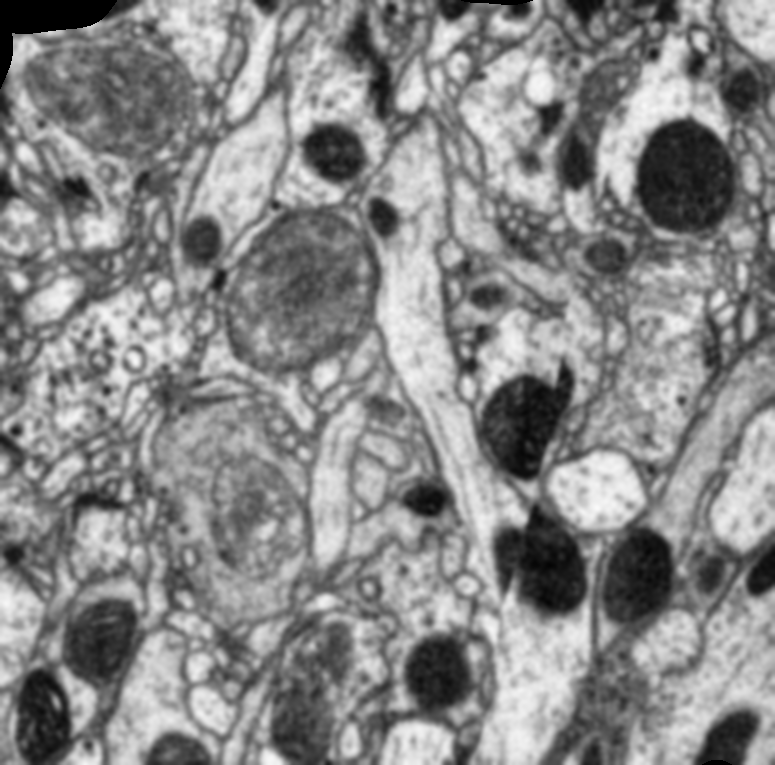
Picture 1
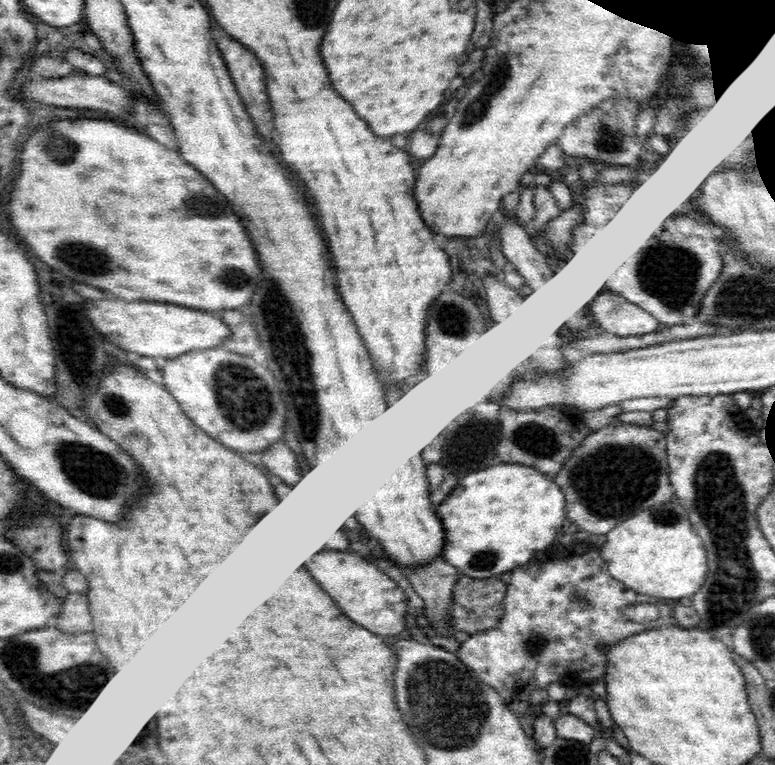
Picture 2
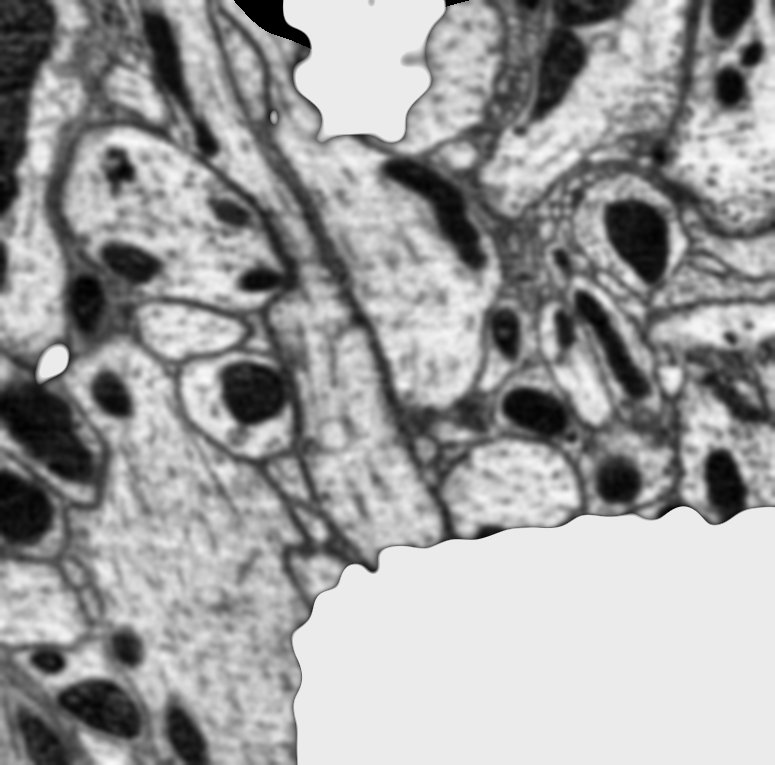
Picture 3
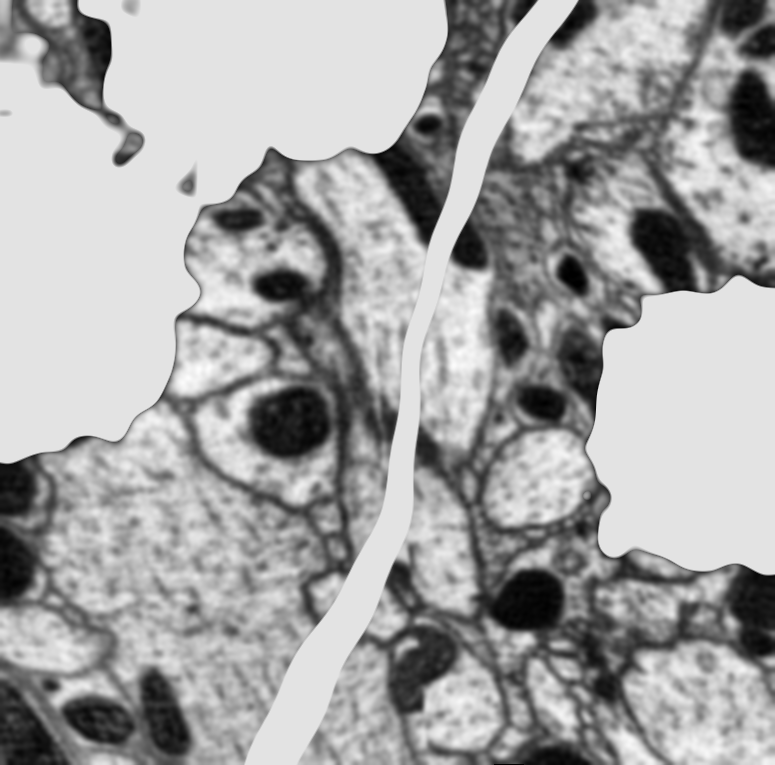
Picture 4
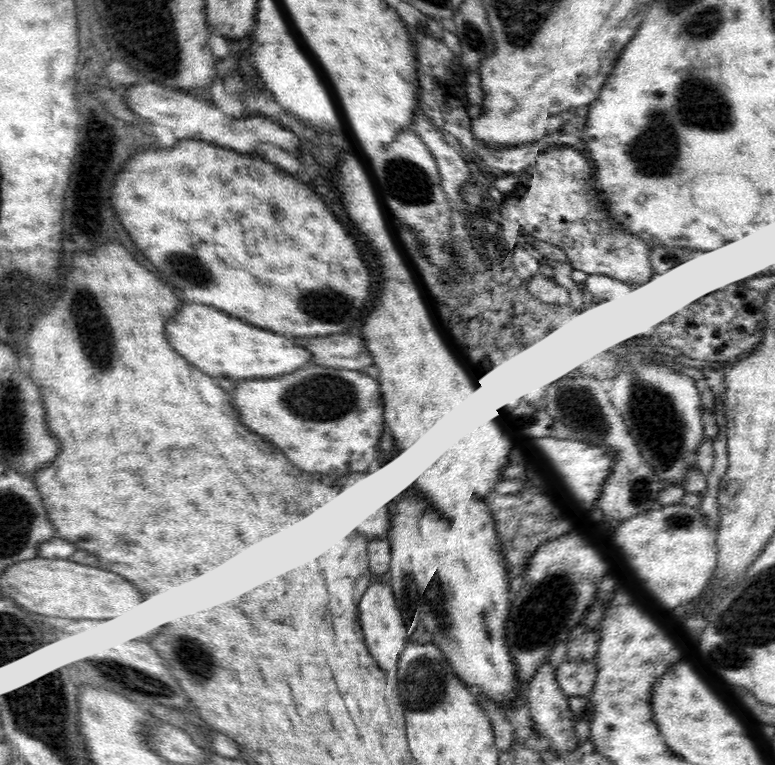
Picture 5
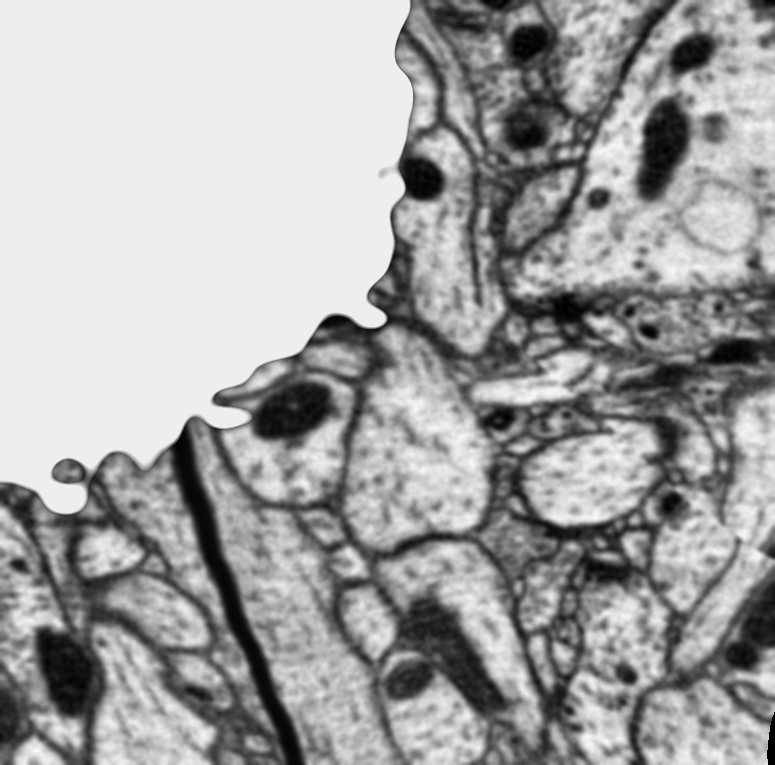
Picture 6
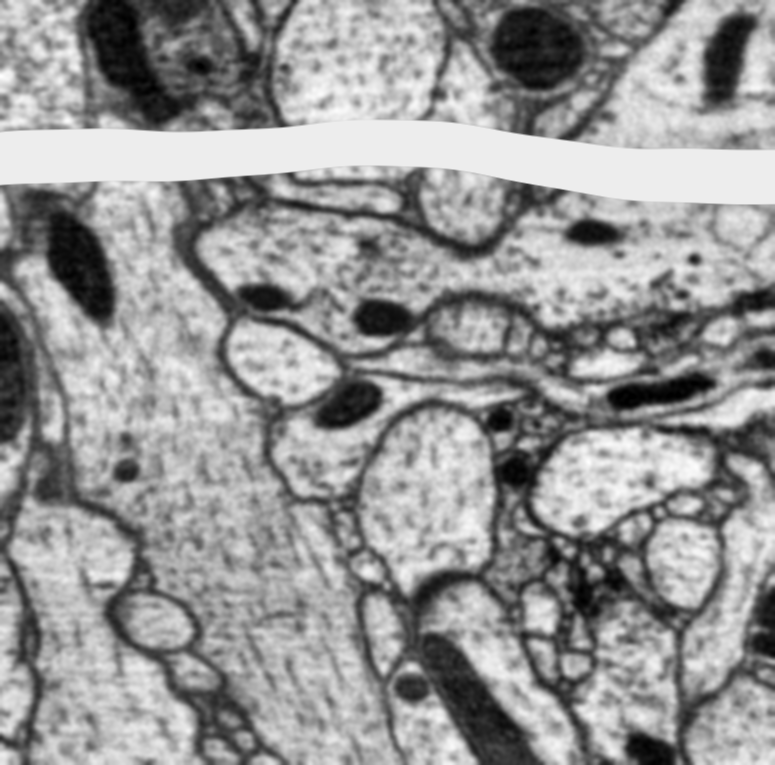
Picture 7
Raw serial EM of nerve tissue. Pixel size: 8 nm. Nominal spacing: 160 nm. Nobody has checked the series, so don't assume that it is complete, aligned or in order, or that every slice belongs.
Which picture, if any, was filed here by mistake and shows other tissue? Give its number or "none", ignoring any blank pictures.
1

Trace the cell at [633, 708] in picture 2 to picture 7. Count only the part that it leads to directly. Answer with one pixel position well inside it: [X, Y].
[766, 750]

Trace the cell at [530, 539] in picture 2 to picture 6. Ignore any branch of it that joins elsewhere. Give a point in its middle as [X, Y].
[586, 479]

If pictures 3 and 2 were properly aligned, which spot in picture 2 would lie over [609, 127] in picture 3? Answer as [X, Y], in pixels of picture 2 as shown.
[580, 97]

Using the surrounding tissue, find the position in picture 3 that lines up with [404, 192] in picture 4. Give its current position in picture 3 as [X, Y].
[447, 227]

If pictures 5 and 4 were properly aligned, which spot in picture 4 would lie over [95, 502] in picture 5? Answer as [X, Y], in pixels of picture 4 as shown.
[84, 546]

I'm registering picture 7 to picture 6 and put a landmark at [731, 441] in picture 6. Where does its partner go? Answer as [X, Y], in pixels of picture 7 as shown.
[711, 470]

